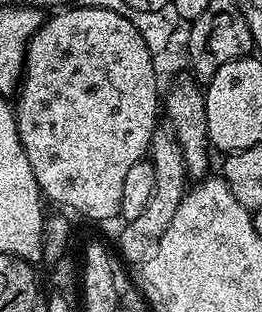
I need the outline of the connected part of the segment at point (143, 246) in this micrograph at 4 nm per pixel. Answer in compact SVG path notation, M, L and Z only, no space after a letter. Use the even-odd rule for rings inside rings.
M156 124L149 150L149 160L153 167L153 195L149 197L149 203L145 203L145 211L141 211L137 219L126 222L122 226L124 229L119 233L117 253L128 266L143 266L157 251L157 243L161 243L161 235L169 231L169 223L173 223L173 215L177 215L177 207L181 207L183 196L189 188L185 155L170 124Z

